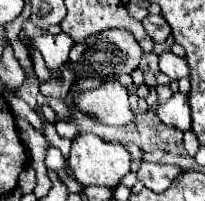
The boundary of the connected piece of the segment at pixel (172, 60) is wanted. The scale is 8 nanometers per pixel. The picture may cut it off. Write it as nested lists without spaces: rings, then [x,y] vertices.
[[[171,50],[169,52],[163,52],[159,56],[159,70],[163,74],[167,74],[171,80],[179,80],[179,78],[187,78],[189,76],[187,58],[175,56]]]

